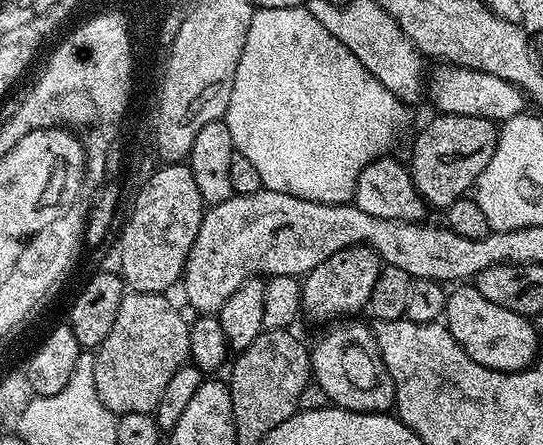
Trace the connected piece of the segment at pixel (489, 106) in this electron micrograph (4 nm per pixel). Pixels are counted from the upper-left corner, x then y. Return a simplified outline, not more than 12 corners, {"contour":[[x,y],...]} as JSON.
{"contour":[[444,62],[427,76],[438,113],[504,122],[526,111],[520,88]]}

